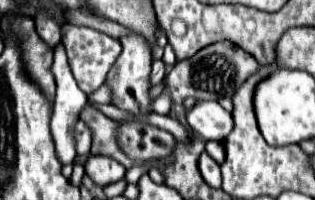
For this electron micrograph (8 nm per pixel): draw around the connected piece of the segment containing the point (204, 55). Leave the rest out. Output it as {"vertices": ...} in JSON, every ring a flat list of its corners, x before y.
{"vertices":[[217,42,213,46,207,46,203,50,199,50,193,58,181,60,173,66,173,70,169,72,165,84,171,88,171,96,173,96,173,110,171,116,179,120,179,116,185,116,185,108,183,108,183,100,193,96,197,100,219,100,219,98,231,98,235,94,235,90,255,72,259,70,257,60,247,54,245,50,241,50,239,46,235,46,233,42]]}

